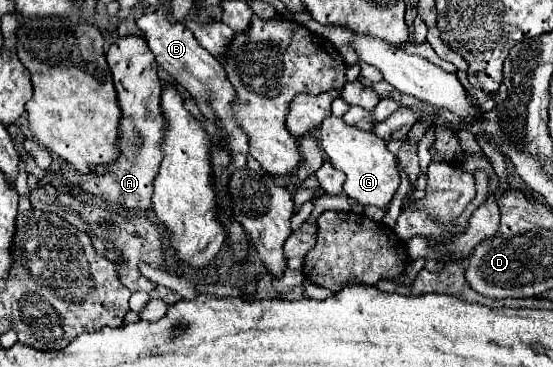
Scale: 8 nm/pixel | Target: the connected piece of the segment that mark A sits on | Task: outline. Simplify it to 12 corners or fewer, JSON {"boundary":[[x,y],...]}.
{"boundary":[[118,37],[106,61],[122,109],[120,157],[70,187],[148,209],[162,161],[162,83],[146,41]]}

